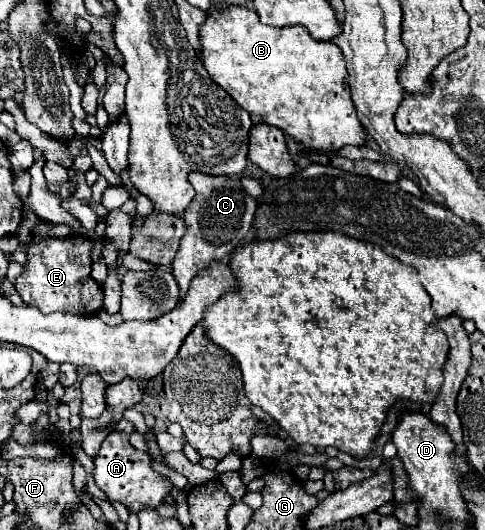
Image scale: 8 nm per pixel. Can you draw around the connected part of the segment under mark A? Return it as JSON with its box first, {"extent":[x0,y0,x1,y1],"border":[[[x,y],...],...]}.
{"extent":[94,432,172,512],"border":[[[114,432],[108,434],[108,438],[102,442],[98,456],[94,458],[94,480],[110,500],[118,500],[130,510],[138,512],[140,506],[158,508],[164,496],[172,490],[172,484],[168,478],[154,472],[150,462],[152,458],[146,452],[138,452],[130,446],[126,432]]]}

